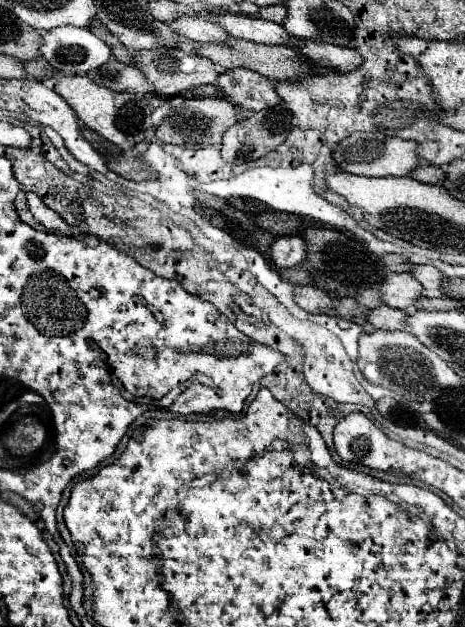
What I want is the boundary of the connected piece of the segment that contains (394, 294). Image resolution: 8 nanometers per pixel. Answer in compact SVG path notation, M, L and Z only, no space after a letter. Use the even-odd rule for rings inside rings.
M389 273L381 283L381 299L395 309L415 311L415 303L421 297L419 281L411 273Z

